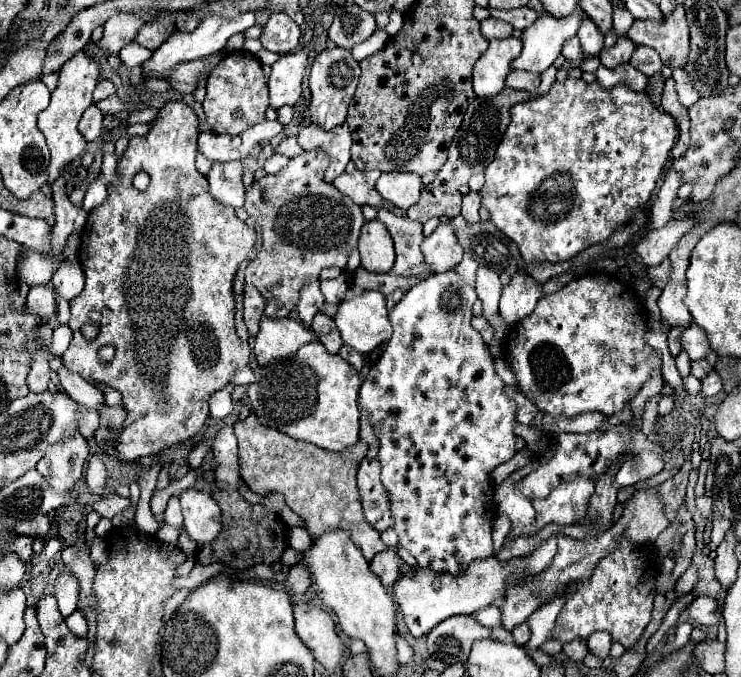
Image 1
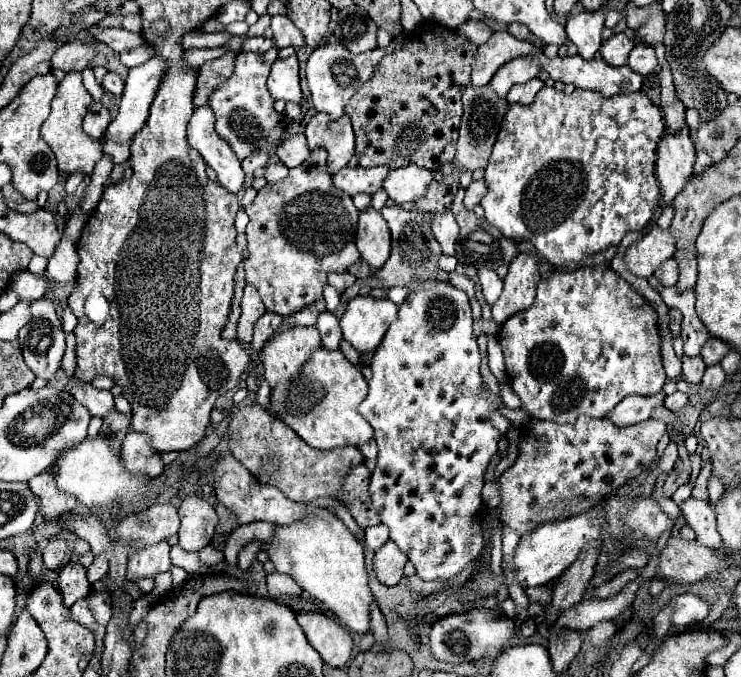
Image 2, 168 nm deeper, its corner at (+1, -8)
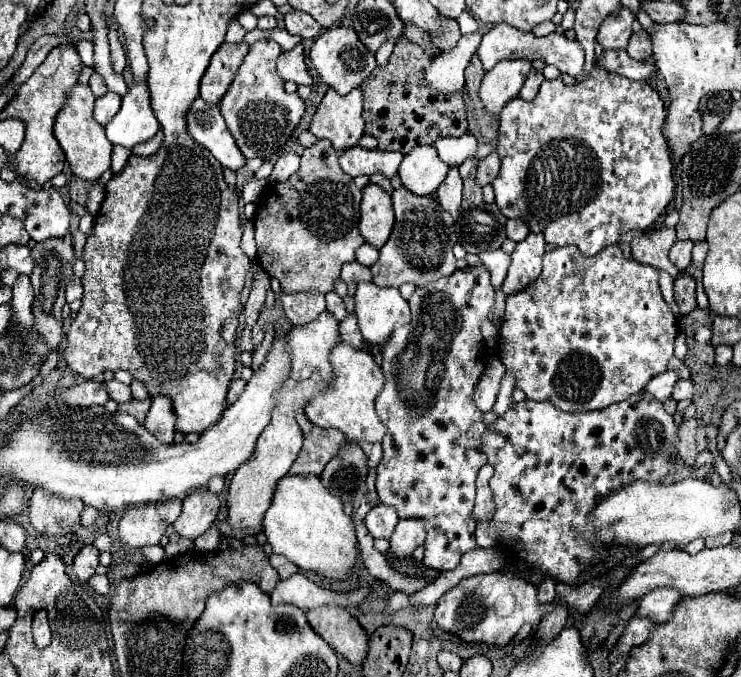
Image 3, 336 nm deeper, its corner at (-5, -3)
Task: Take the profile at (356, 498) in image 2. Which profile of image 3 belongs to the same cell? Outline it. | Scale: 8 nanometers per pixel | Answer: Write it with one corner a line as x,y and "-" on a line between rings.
346,440
338,454
326,464
326,470
322,470
322,484
334,494
340,494
342,500
350,500
354,506
354,516
364,520
364,516
370,512
372,504
368,500
368,490
366,490
366,456
358,442

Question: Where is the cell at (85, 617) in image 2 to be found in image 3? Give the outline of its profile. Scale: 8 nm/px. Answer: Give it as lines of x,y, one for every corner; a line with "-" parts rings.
94,574
90,580
88,580
88,584
90,584
90,588
94,588
98,594
102,594
102,596
106,596
108,592
110,592
110,580
108,580
108,576
104,574
104,576
100,576
100,574

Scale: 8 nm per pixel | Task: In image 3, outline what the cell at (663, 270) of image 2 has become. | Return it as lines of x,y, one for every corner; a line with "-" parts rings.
676,240
670,248
670,260
676,264
680,272
684,272
692,260
692,246
694,244
690,244
690,240

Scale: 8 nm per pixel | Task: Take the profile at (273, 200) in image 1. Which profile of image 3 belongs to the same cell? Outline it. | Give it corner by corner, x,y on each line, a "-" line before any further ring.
318,140
314,146
304,150
300,170
286,182
270,184
258,202
254,228
256,228
256,246
258,246
256,258
260,266
270,276
280,280
284,292
326,294
334,290
334,282
340,276
342,264
352,262
356,258
356,248
364,244
358,232
360,200
362,200
362,192
354,184
354,180
342,172
338,164
338,152
332,148
328,140

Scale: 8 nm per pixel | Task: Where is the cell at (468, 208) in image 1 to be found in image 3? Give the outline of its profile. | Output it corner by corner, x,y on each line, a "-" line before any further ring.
490,152
484,160
478,160
478,176
476,176
476,184
478,186
484,186
484,184
490,184
496,176
498,176
498,170
500,170
500,156
498,152

